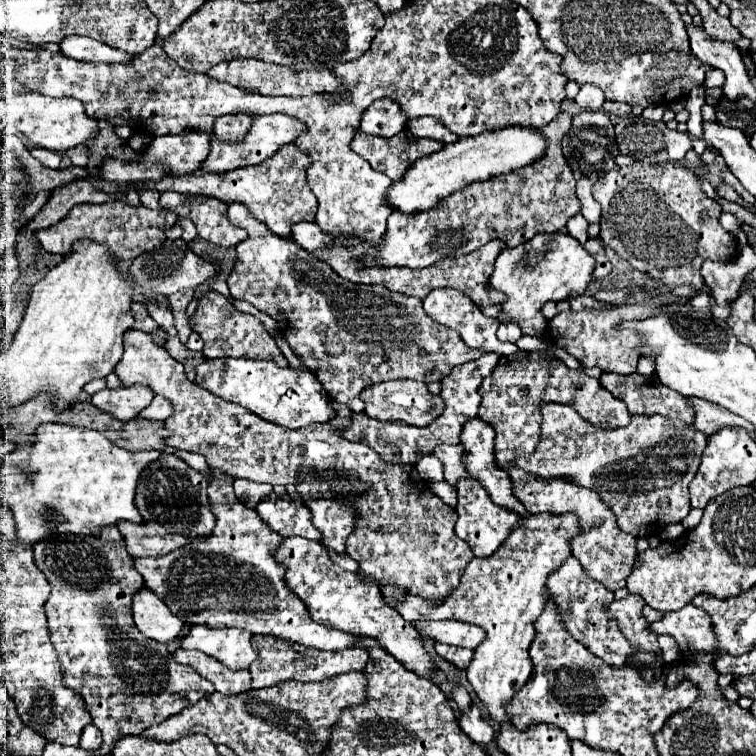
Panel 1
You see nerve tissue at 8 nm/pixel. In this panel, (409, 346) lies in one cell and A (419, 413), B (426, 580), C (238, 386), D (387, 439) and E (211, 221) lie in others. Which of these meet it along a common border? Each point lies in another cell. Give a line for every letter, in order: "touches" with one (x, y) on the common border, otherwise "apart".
A: touches (384, 381)
B: touches (345, 405)
C: touches (317, 379)
D: touches (463, 364)
E: touches (236, 225)

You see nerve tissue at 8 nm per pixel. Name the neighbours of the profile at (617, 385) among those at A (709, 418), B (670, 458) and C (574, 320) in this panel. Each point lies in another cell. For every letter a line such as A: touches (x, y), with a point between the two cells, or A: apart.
A: touches (694, 410)
B: touches (664, 416)
C: touches (618, 373)

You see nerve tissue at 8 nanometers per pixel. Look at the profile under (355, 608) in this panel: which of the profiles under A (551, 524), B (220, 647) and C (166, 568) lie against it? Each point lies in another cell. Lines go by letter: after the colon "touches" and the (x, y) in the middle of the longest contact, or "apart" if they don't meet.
A: touches (394, 610)
B: apart
C: touches (303, 600)

